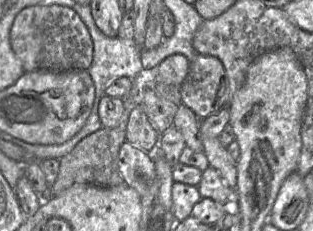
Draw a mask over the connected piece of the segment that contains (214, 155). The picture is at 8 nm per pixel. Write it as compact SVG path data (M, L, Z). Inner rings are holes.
M202 136L204 153L207 157L210 167L216 169L225 183L233 190L237 186L237 166L228 151L223 146L218 137Z

